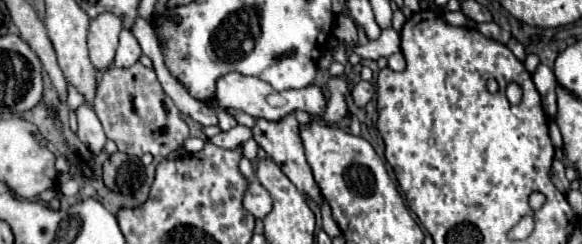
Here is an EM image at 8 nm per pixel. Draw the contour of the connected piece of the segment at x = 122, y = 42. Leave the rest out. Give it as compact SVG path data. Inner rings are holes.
M123 29L119 35L119 47L117 47L117 55L113 61L113 67L131 67L137 63L137 59L141 57L141 47L137 43L137 39L133 37L131 31Z

